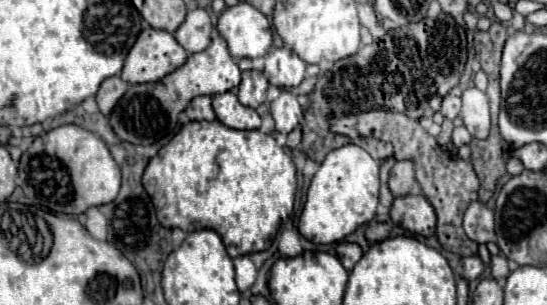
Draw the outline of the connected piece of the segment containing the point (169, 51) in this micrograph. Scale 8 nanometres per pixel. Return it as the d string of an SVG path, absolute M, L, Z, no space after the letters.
M149 27L141 31L133 49L129 51L121 79L131 85L159 81L161 77L173 73L173 69L185 65L187 57L187 51L171 33Z

